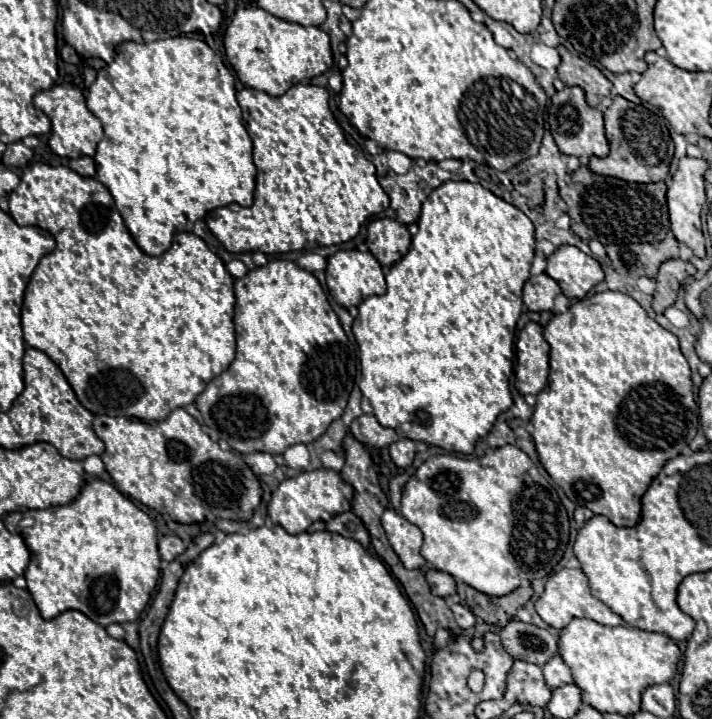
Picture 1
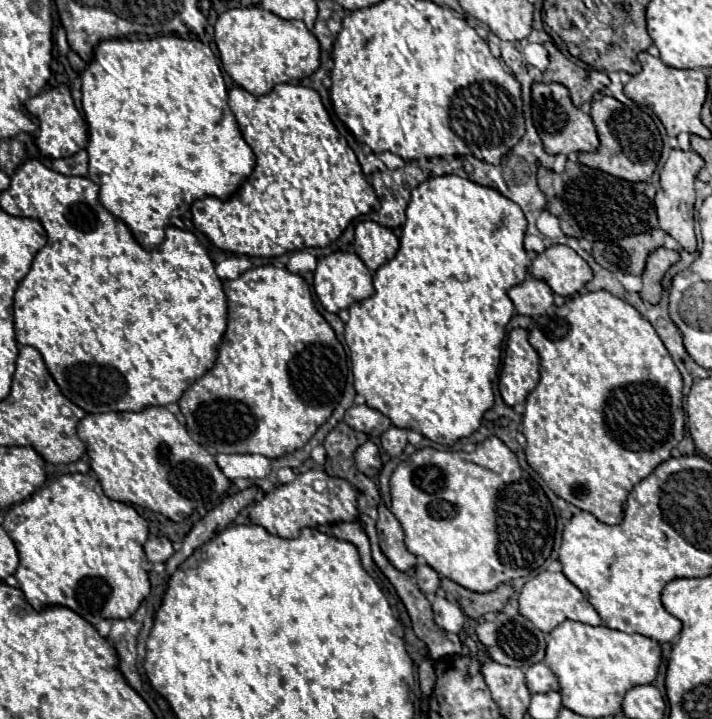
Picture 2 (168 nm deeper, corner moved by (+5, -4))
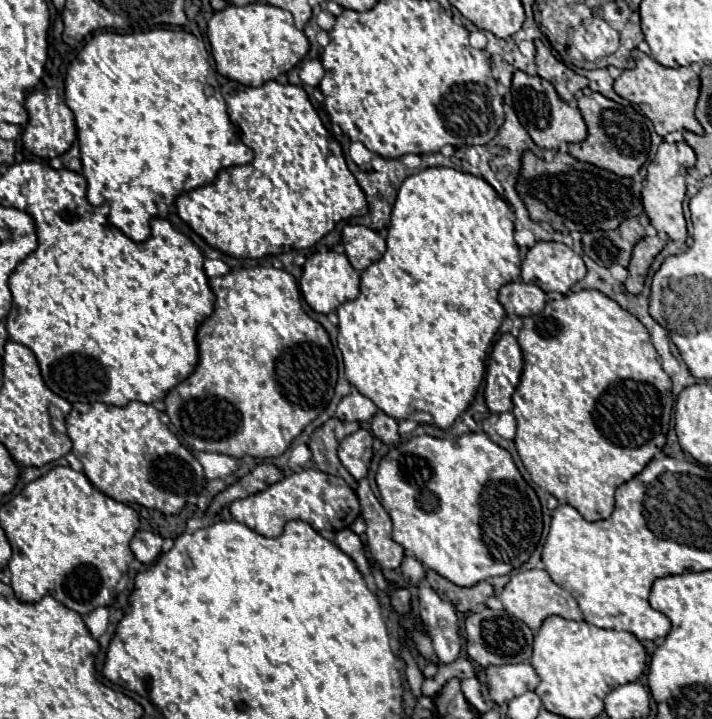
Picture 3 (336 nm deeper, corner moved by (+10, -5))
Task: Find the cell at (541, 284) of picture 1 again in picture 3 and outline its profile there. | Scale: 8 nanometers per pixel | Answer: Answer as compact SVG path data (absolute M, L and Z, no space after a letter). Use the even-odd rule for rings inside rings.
M512 281L500 289L498 301L502 303L508 315L526 317L526 315L536 315L544 309L546 293L536 285Z

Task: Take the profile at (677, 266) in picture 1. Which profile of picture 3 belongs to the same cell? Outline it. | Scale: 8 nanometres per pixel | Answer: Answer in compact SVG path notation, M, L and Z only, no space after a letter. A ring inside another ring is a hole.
M646 235L634 245L632 259L630 259L630 265L628 265L628 279L624 283L628 293L640 293L642 291L648 267L652 263L652 259L662 251L664 243L666 241L662 237L658 237L658 235L654 235L654 237Z

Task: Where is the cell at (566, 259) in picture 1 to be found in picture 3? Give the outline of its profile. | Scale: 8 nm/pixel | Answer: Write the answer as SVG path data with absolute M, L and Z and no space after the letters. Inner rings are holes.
M536 241L522 261L522 281L536 283L542 291L568 293L586 275L586 265L568 245Z

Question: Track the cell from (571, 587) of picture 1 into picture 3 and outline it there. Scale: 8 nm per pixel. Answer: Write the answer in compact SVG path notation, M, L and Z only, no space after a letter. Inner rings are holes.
M528 569L528 571L520 571L520 573L512 575L510 581L506 583L506 587L502 589L502 593L498 595L498 599L502 601L504 609L510 615L516 615L532 631L538 631L540 623L550 615L560 615L564 619L574 619L574 621L582 619L582 611L580 611L576 599L568 591L558 587L544 569Z

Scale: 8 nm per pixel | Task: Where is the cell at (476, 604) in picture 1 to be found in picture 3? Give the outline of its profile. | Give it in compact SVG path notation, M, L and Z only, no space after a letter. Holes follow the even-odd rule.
M432 569L426 571L426 579L428 579L430 587L444 601L450 601L456 607L456 611L462 611L462 613L474 611L476 605L482 605L490 595L494 595L494 589L488 581L480 581L474 587L460 587L460 585L454 585L452 581L444 579L442 575L438 575Z

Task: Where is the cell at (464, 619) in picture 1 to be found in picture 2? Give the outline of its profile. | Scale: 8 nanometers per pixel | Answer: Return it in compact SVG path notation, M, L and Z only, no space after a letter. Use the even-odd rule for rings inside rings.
M435 598L433 602L433 612L435 612L435 622L453 634L459 634L463 630L465 624L465 614L461 612L461 608L457 604L451 604L445 598Z

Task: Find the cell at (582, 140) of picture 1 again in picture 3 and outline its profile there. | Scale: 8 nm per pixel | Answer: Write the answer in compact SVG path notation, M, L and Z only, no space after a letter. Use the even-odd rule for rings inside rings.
M514 71L512 103L522 127L528 131L528 135L540 149L558 149L560 143L578 143L586 139L586 125L580 111L564 103L558 97L552 83L548 83L538 75L532 77L526 75L524 71Z

